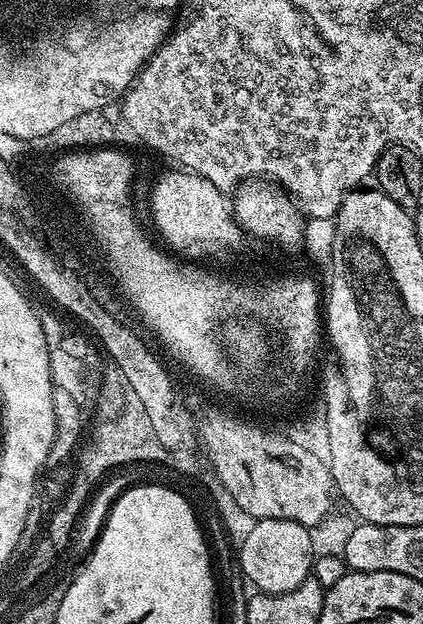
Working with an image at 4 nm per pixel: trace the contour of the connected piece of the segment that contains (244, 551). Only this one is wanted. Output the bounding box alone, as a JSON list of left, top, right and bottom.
[239,518,317,594]

